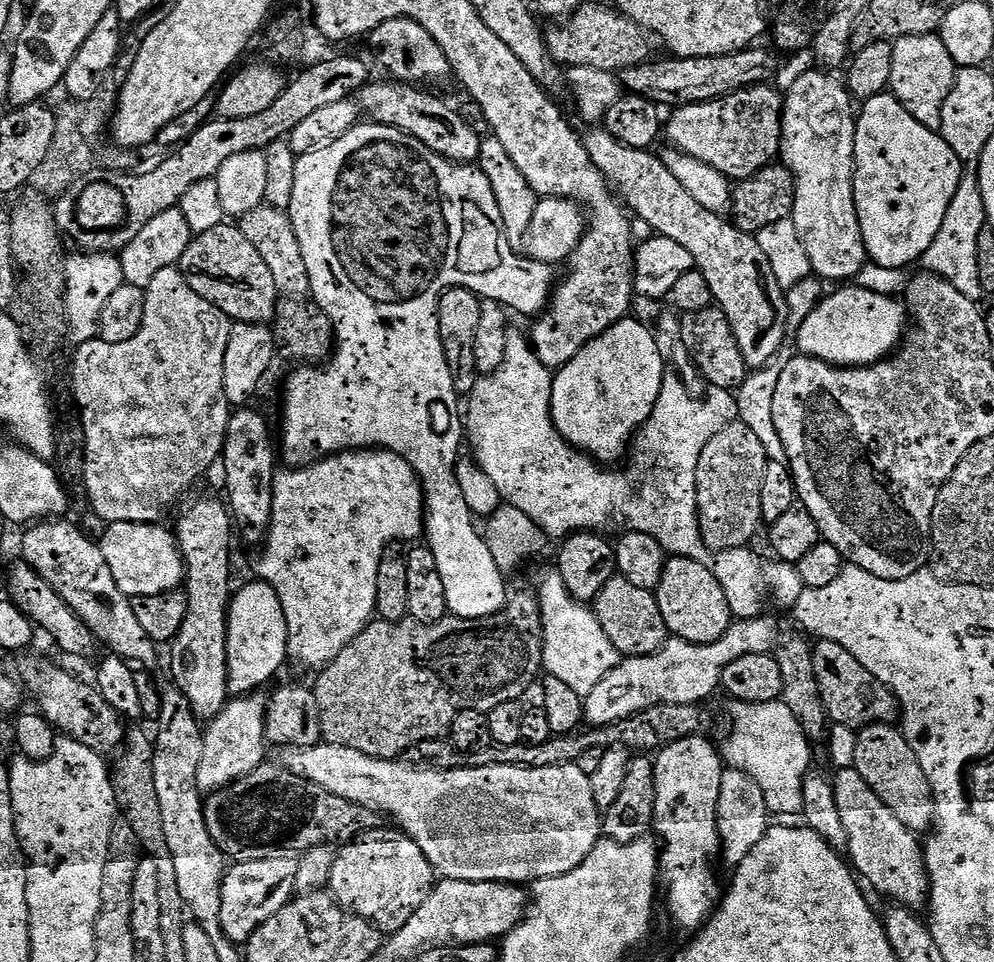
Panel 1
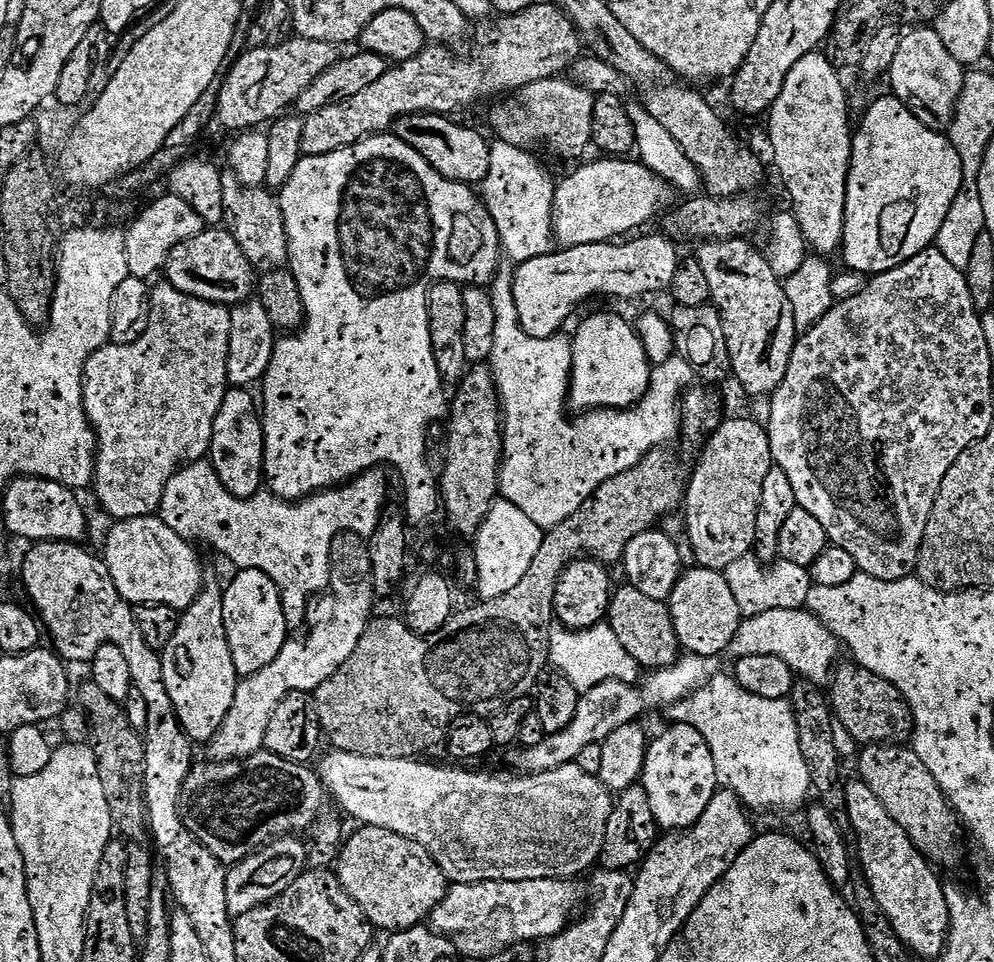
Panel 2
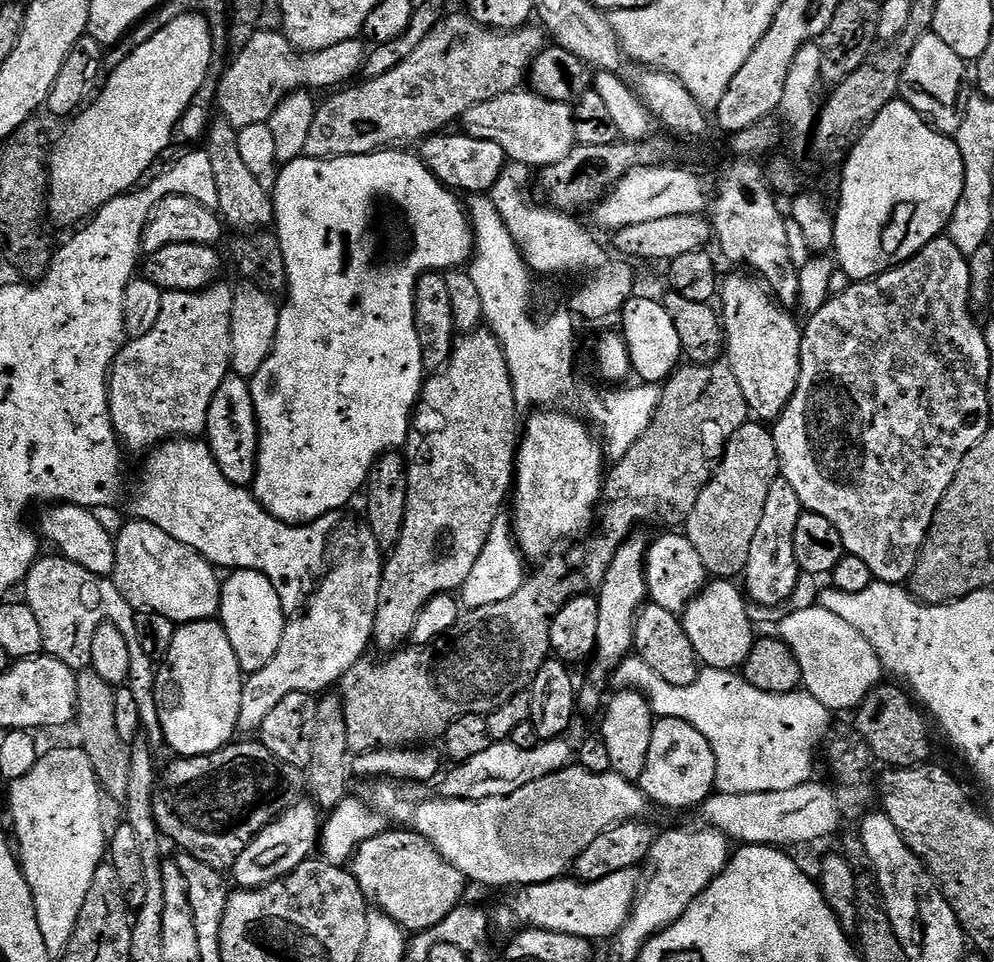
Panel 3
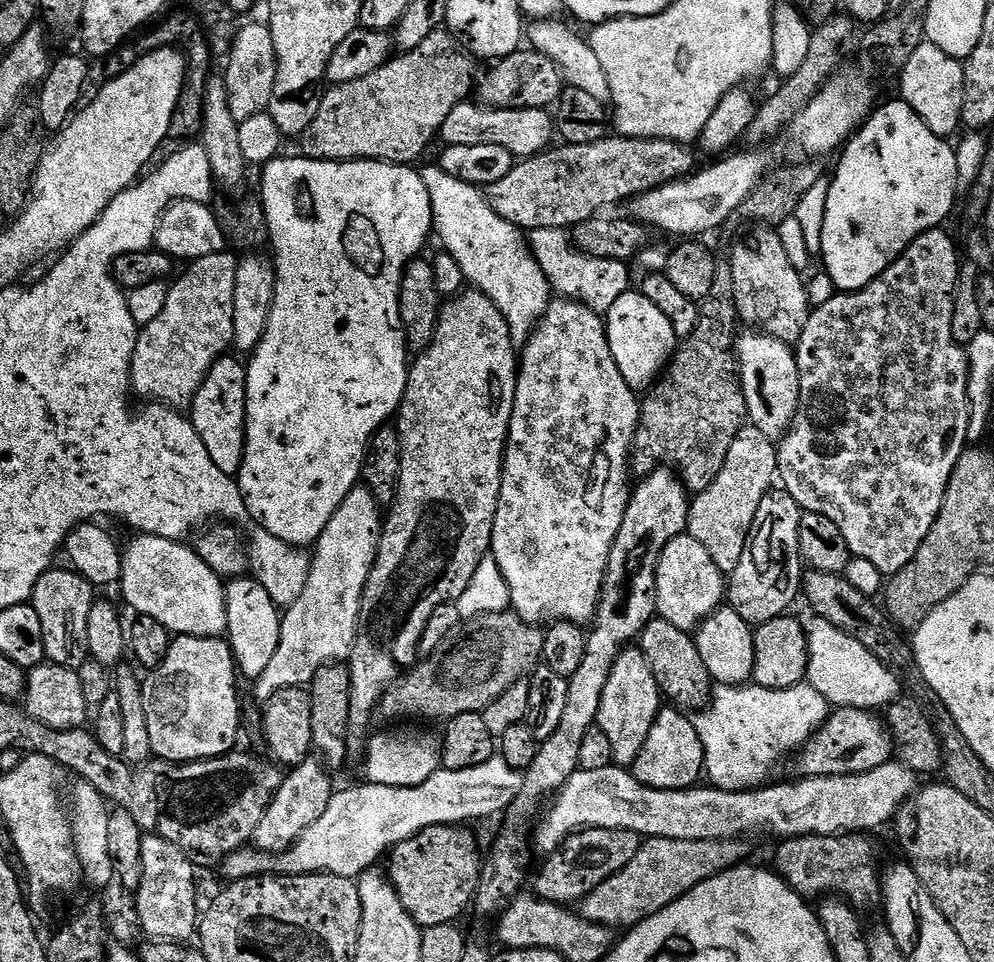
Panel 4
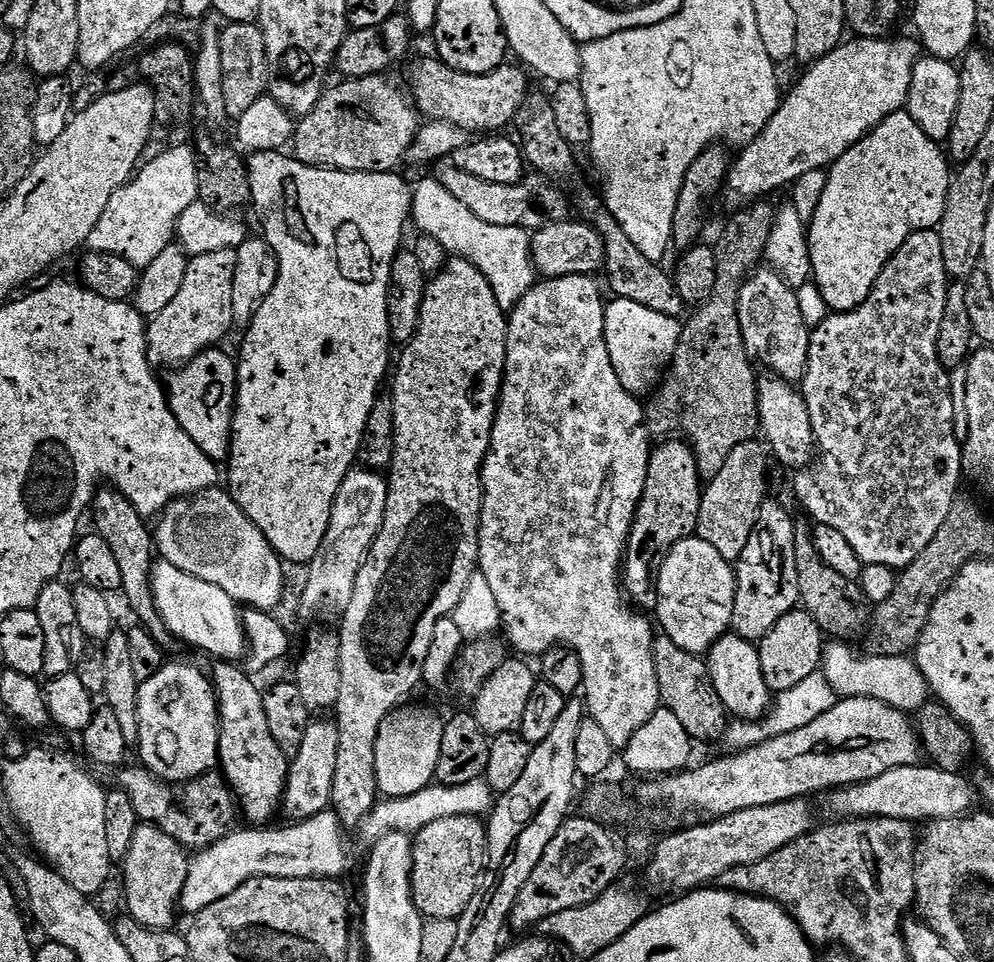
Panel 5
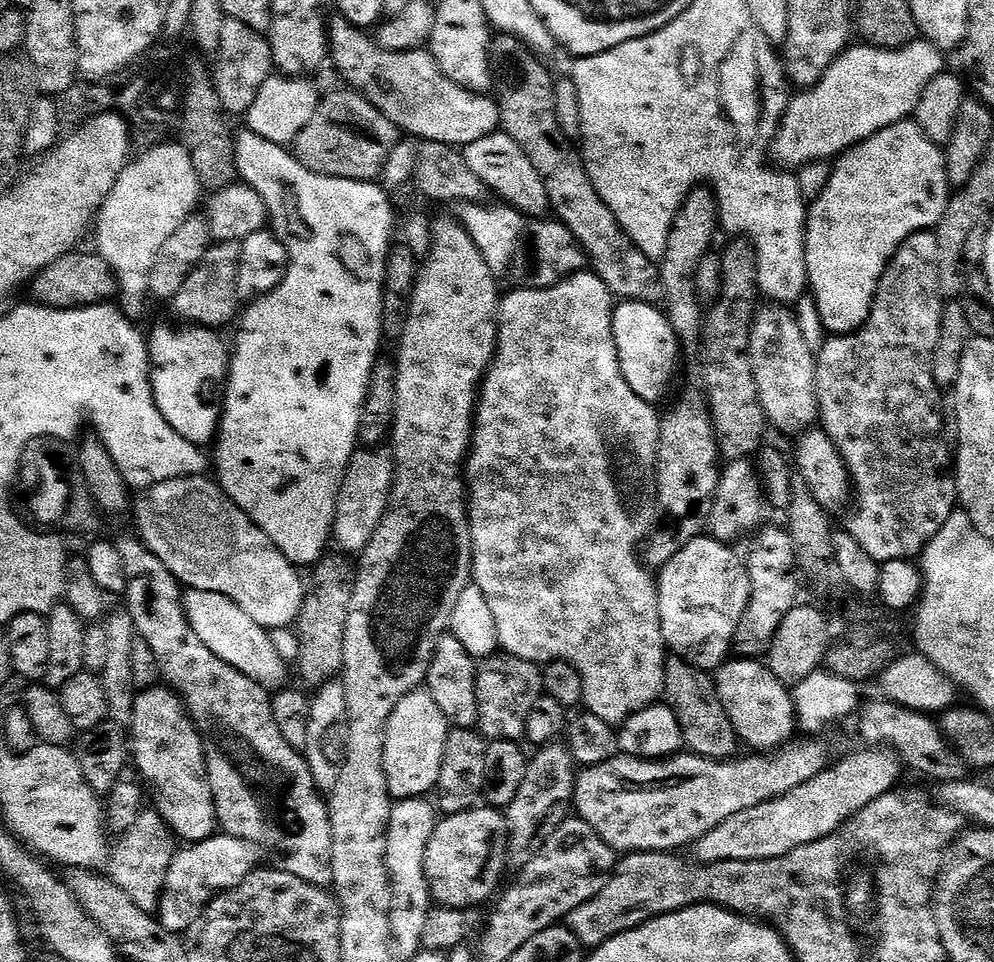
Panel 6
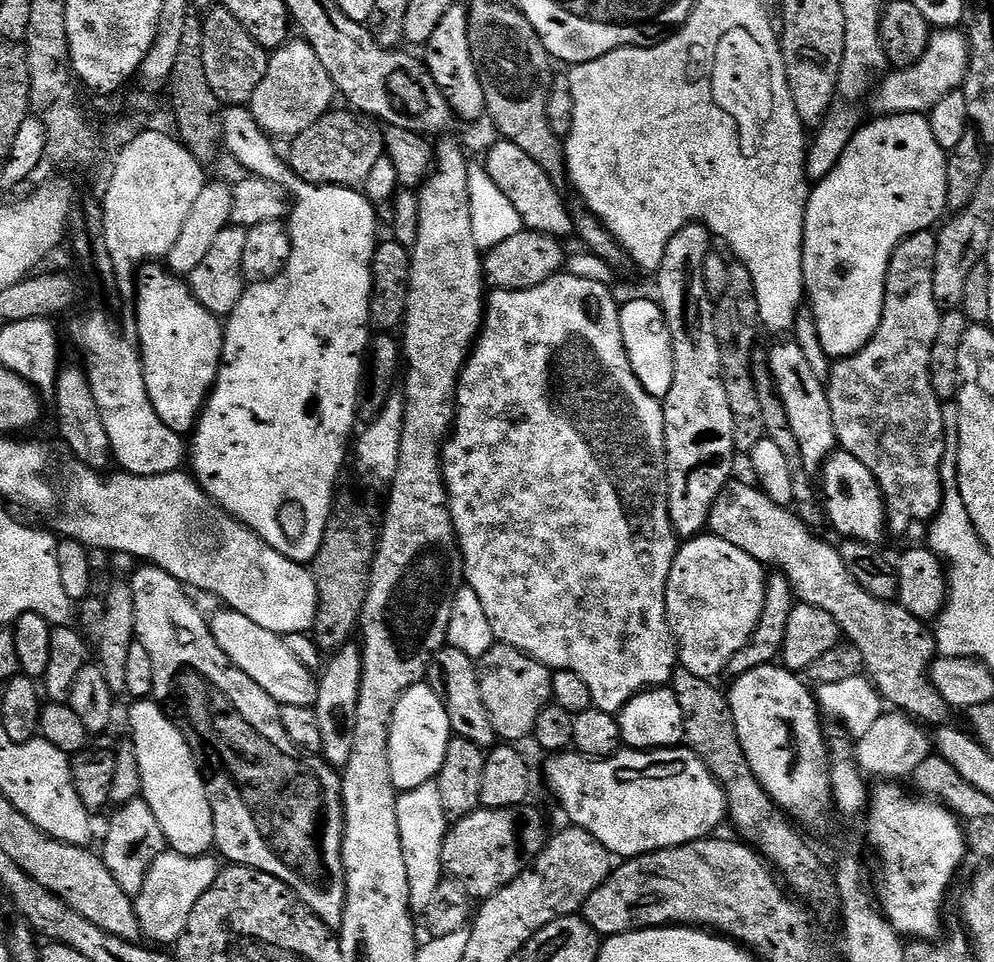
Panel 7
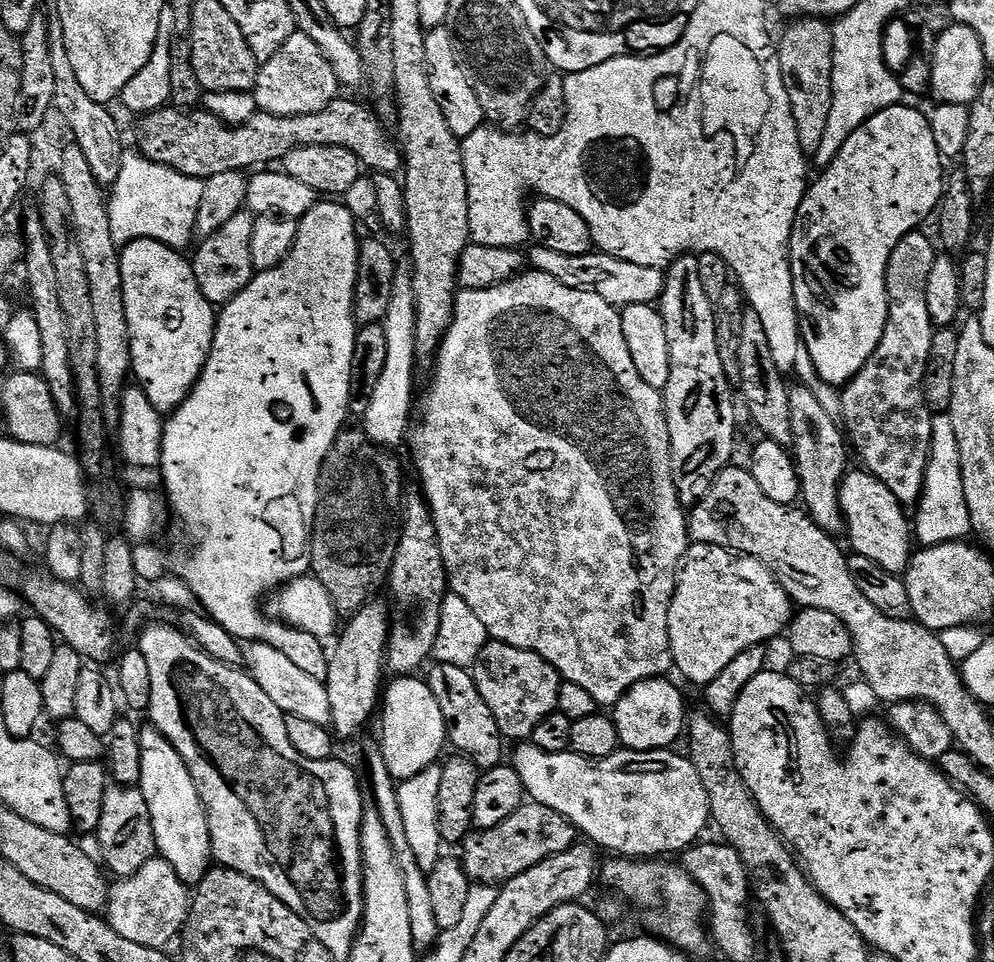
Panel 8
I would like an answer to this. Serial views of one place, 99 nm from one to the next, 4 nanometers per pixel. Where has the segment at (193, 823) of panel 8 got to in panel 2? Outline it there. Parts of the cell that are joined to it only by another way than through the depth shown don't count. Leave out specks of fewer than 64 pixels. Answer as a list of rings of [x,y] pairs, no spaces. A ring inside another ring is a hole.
[[[212,578],[205,579],[204,588],[198,598],[181,611],[174,639],[160,657],[162,674],[166,678],[166,694],[170,694],[170,702],[174,702],[178,722],[193,742],[211,742],[214,734],[218,734],[222,722],[226,722],[226,714],[230,714],[230,705],[234,703],[238,675],[234,659],[231,658],[230,642],[227,640],[226,625],[223,622],[223,596],[224,588],[221,582],[219,584]]]

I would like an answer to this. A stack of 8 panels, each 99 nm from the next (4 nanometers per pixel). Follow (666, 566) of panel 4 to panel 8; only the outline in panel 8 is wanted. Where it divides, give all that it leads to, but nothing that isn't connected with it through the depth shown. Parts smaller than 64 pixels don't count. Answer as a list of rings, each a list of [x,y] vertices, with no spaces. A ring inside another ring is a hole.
[[[693,543],[684,556],[676,577],[674,598],[670,602],[668,633],[675,671],[681,672],[692,684],[703,686],[714,682],[738,654],[751,648],[767,645],[791,624],[794,605],[786,590],[762,562],[752,556],[741,556],[724,548],[710,548],[707,544]]]

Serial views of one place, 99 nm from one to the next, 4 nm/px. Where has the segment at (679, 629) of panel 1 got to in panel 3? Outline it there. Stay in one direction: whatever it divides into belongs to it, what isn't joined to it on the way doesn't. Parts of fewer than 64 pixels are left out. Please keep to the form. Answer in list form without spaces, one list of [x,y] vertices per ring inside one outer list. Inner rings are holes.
[[[716,578],[705,583],[682,613],[684,629],[694,646],[696,658],[709,668],[739,669],[748,661],[754,643],[752,620],[748,617],[749,601],[745,593],[732,584],[735,583],[728,578]]]

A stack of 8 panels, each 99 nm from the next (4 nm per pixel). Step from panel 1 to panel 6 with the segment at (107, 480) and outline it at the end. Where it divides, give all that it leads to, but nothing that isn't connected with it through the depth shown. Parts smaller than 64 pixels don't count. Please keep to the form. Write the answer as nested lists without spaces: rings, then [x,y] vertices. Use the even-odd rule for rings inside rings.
[[[216,242],[213,243],[212,247],[208,249],[206,255],[202,258],[202,262],[198,262],[198,266],[195,270],[192,271],[191,274],[186,278],[185,284],[182,285],[182,290],[178,290],[178,294],[176,295],[176,299],[171,301],[170,308],[173,308],[174,311],[177,312],[178,315],[181,316],[181,321],[187,322],[192,326],[203,326],[205,328],[211,328],[213,330],[223,329],[223,324],[228,324],[237,319],[238,316],[238,308],[236,312],[236,304],[238,305],[238,297],[236,294],[236,287],[238,286],[238,262],[240,261],[240,246],[239,243],[236,242]]]

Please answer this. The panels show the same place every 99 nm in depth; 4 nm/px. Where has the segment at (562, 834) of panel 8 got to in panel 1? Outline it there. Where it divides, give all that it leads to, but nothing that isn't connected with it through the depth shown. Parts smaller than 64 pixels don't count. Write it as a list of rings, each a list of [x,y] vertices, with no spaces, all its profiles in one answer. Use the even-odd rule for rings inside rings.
[[[369,830],[361,832],[354,840],[347,841],[343,845],[344,849],[336,852],[334,862],[334,874],[330,874],[328,888],[338,903],[356,913],[356,915],[368,920],[379,928],[381,933],[391,934],[402,930],[406,922],[410,922],[410,917],[414,915],[414,910],[430,898],[432,889],[438,883],[438,873],[433,868],[432,863],[422,854],[422,850],[411,838],[404,835],[399,830],[392,832],[380,832],[381,830]]]

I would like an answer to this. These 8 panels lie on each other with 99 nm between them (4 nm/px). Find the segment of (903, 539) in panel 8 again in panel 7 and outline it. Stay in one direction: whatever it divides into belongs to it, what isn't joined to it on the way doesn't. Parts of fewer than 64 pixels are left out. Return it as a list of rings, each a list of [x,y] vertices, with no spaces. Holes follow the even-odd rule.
[[[843,450],[833,452],[818,473],[818,496],[824,505],[827,523],[844,540],[861,540],[864,544],[879,545],[886,533],[887,516],[884,495],[870,470]]]

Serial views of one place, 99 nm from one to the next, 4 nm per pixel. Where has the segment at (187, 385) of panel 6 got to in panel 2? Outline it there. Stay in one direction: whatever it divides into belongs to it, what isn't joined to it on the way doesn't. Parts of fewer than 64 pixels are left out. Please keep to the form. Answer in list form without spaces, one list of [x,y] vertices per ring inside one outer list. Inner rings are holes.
[[[244,386],[229,387],[222,406],[218,409],[218,418],[214,418],[212,451],[210,463],[222,486],[230,490],[232,496],[240,500],[250,498],[265,487],[264,482],[264,422],[262,408]]]

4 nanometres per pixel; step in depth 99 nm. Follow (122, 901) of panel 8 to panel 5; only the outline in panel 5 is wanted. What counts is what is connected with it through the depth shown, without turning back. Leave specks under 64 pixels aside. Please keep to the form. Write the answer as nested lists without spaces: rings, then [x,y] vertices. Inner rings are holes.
[[[335,811],[319,812],[309,820],[285,823],[285,828],[273,826],[244,826],[233,830],[226,838],[214,842],[208,848],[201,848],[191,857],[186,874],[186,886],[182,886],[180,908],[195,914],[206,910],[206,906],[214,906],[218,898],[226,898],[226,894],[234,894],[238,886],[250,882],[254,878],[340,878],[348,868],[348,852],[344,849],[344,840],[340,837],[342,821]]]

